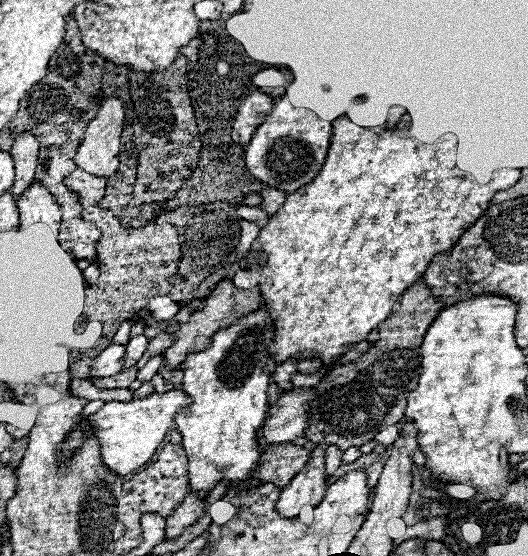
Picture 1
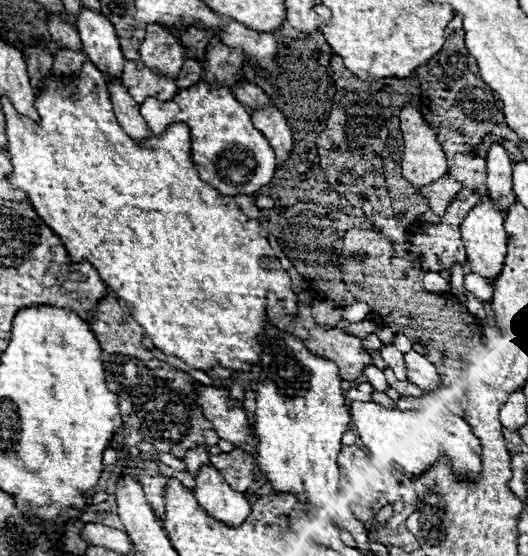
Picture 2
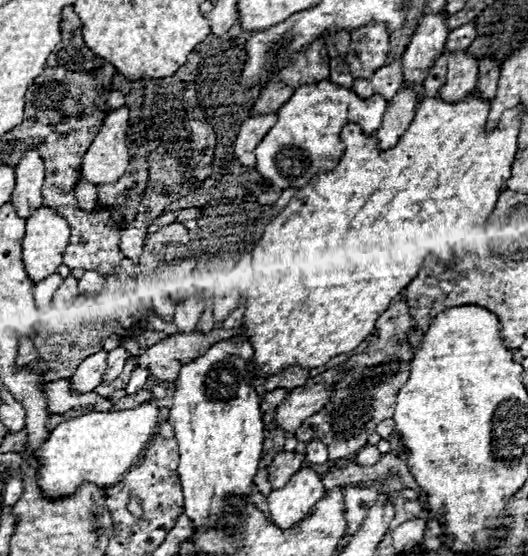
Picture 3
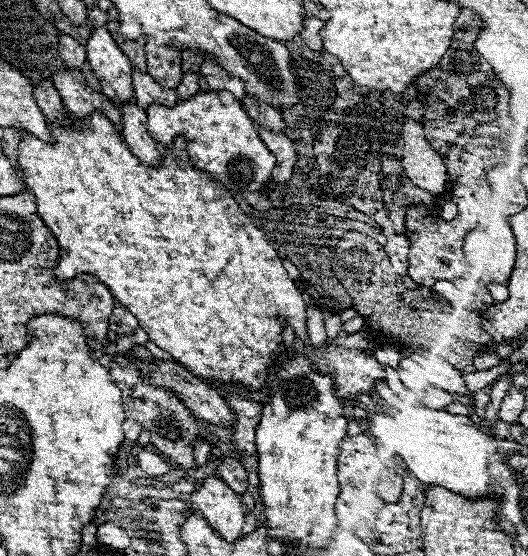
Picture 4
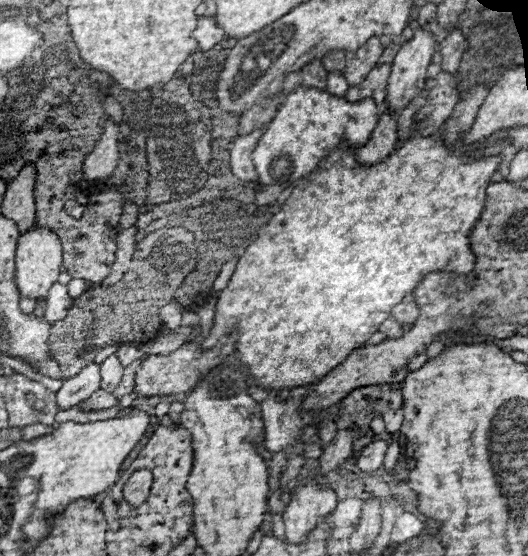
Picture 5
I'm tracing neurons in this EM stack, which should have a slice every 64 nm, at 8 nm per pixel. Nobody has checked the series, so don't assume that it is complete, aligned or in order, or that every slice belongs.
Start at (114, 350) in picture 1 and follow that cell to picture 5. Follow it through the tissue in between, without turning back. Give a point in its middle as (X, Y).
(77, 389)

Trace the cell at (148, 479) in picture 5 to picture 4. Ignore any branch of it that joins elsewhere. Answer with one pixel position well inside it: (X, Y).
(392, 483)

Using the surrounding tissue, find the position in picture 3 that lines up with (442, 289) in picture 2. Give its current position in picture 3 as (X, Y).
(87, 286)

